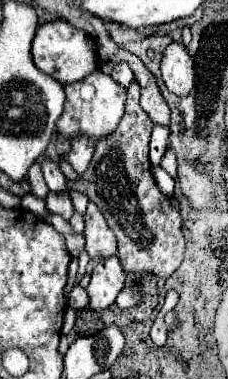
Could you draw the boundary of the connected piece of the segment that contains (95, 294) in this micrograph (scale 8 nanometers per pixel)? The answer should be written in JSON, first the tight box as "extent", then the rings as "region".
{"extent":[86,257,126,311],"region":[[[118,257],[102,259],[96,263],[92,271],[90,285],[86,287],[90,297],[90,307],[94,311],[104,311],[110,305],[114,305],[116,295],[126,283],[126,273],[118,261]]]}

